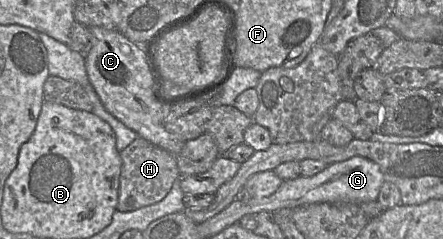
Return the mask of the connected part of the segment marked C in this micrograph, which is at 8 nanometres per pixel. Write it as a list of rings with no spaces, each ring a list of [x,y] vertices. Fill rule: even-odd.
[[[98,26],[89,28],[92,34],[92,47],[85,58],[86,71],[105,109],[139,137],[175,156],[178,155],[185,142],[164,127],[169,107],[160,104],[153,97],[152,76],[141,46],[131,42],[118,30]]]

